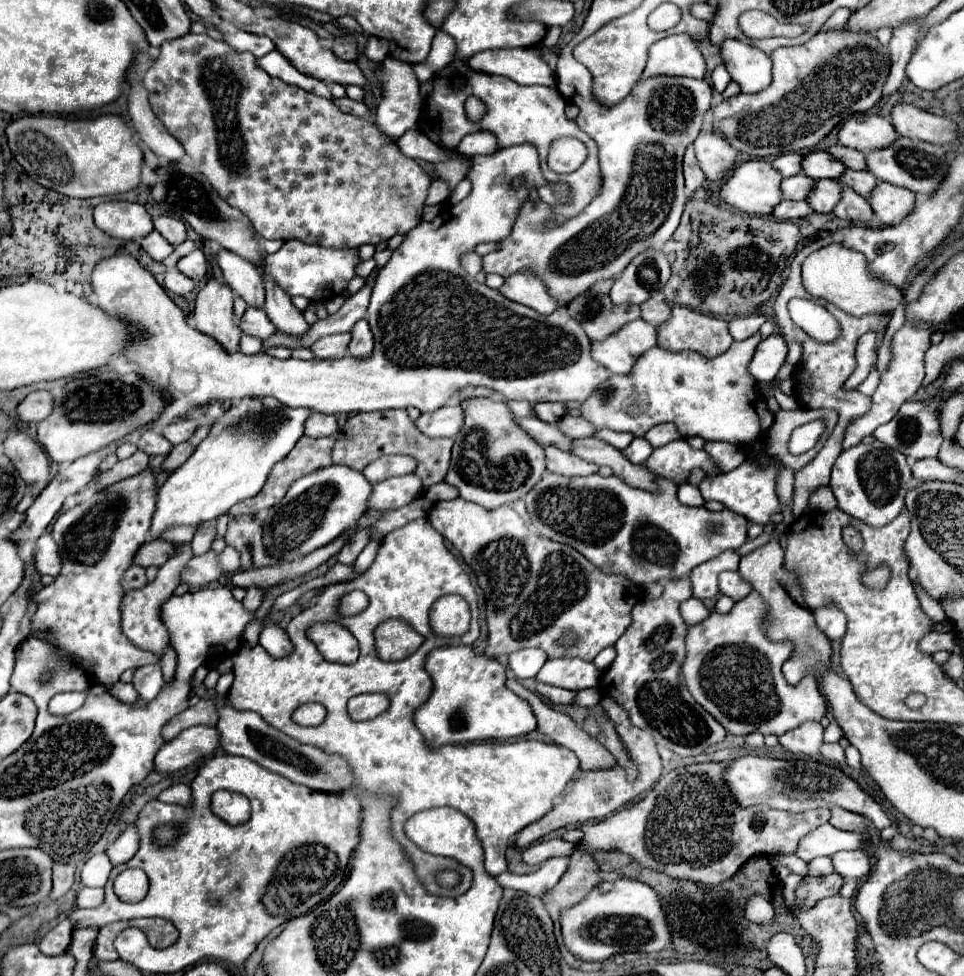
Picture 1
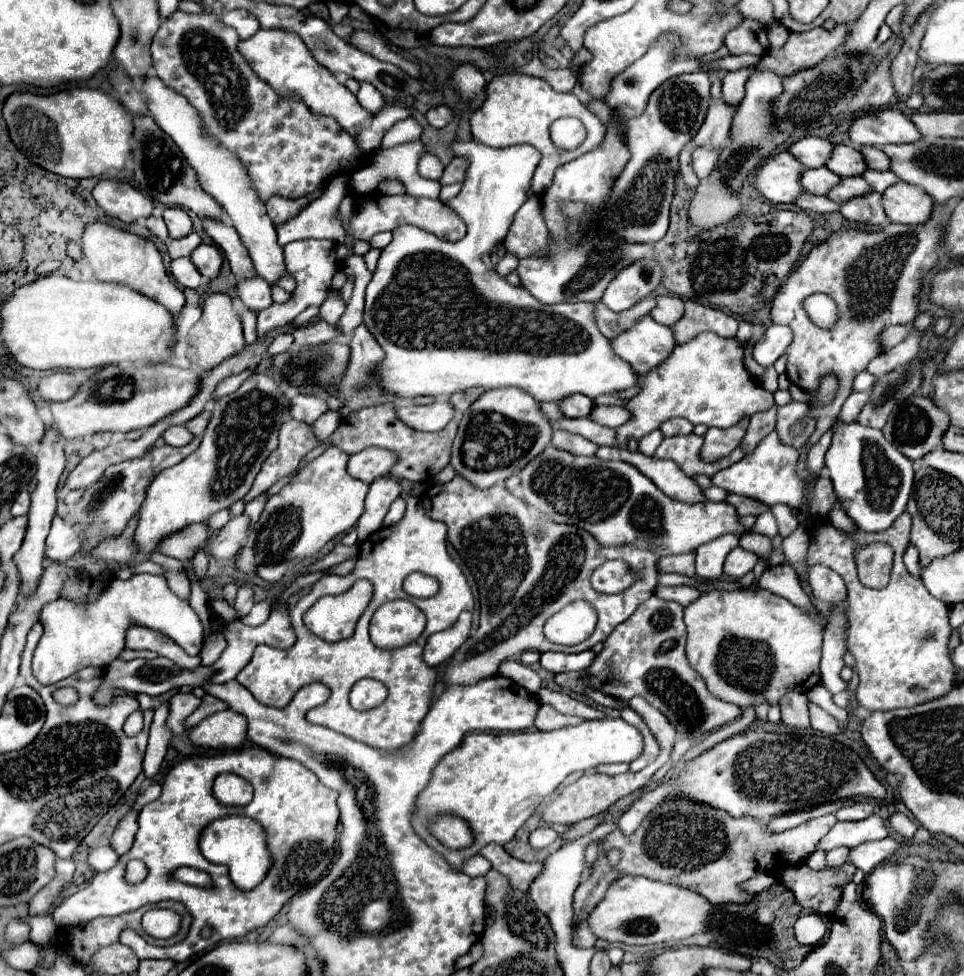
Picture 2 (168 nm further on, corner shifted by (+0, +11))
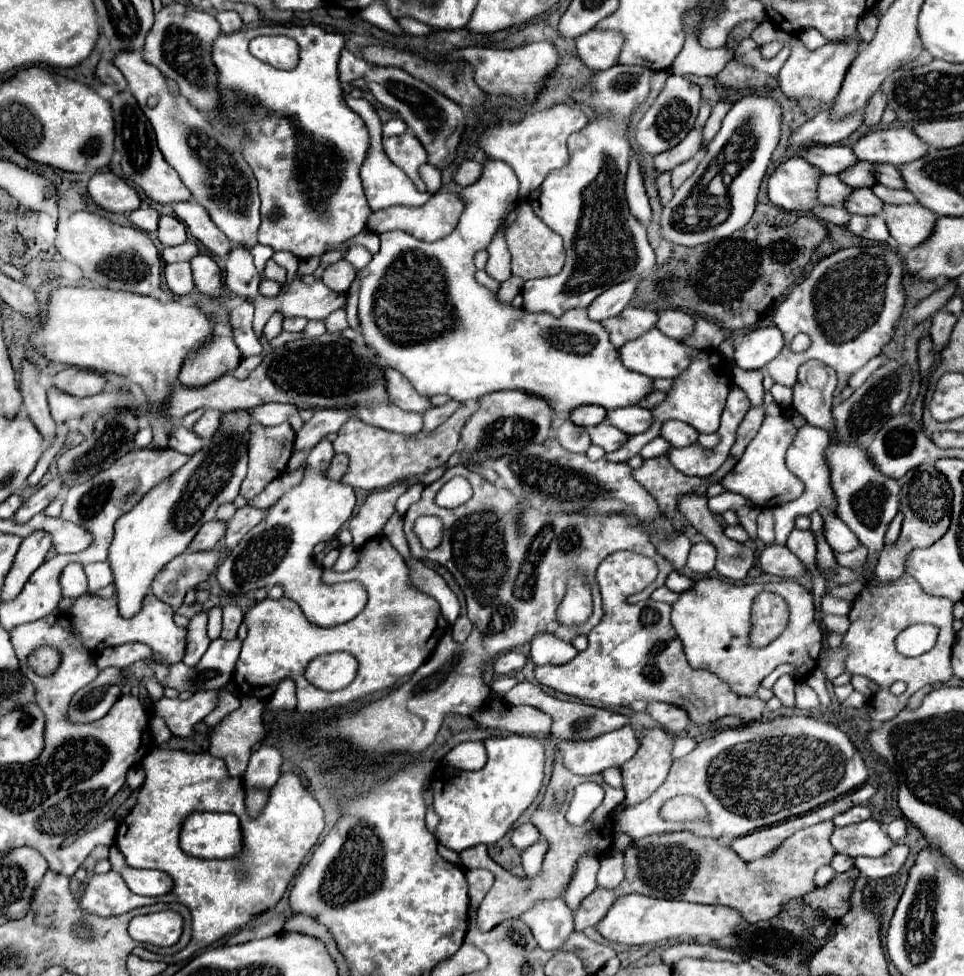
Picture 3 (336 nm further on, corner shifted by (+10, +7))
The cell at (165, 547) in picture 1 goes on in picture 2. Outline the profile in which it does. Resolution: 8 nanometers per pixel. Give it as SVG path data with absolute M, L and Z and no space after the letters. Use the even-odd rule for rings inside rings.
M190 524L182 530L162 538L156 550L160 550L162 554L166 554L170 558L178 558L182 562L188 562L194 558L196 550L202 544L206 544L206 540L208 540L206 524Z

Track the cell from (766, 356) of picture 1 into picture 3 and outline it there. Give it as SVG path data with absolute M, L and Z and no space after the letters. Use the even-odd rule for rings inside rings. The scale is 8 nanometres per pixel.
M776 326L752 330L734 344L734 364L742 370L758 370L774 360L782 346L784 338Z

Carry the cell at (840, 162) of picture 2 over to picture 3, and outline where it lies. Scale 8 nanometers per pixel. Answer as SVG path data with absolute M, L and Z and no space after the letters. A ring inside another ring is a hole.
M858 162L854 168L848 168L846 172L842 172L840 180L844 184L848 184L850 188L872 188L878 182L876 180L876 166L866 164L866 162Z

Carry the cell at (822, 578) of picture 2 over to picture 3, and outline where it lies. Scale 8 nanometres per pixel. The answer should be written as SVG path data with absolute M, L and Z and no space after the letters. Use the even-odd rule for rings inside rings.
M768 544L760 554L760 566L766 574L780 574L782 578L798 578L806 572L806 566L782 544Z

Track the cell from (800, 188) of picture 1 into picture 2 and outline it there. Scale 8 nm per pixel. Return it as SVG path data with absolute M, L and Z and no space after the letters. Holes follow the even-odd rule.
M824 166L814 170L804 170L800 174L800 186L810 194L826 194L828 188L836 184L836 180L840 180L840 176L836 176L834 172L828 172L828 168Z

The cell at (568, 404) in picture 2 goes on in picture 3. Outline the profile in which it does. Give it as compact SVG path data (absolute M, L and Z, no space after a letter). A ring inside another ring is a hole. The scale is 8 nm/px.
M590 406L578 408L578 412L570 414L570 420L574 420L574 424L584 426L584 428L598 426L606 420L606 410L604 408L590 408Z

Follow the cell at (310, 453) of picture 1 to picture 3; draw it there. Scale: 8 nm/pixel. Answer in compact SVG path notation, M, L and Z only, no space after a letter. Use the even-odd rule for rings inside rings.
M288 422L274 426L274 428L266 428L260 424L250 424L250 438L248 438L248 474L242 480L242 488L240 494L246 500L252 500L256 494L260 494L266 484L270 484L274 478L278 478L284 470L286 464L292 456L294 450L294 430Z

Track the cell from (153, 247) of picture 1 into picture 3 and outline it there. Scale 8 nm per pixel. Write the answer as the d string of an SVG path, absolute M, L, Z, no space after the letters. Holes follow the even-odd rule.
M142 206L138 210L134 210L130 214L130 222L140 228L140 230L146 230L146 232L154 232L158 228L158 212L150 206Z

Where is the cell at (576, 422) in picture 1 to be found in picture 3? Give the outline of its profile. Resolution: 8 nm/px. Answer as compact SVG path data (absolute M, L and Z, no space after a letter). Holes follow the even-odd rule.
M640 406L618 408L618 412L608 412L606 422L616 424L616 428L622 428L624 432L642 434L652 424L652 412L646 408L640 408Z

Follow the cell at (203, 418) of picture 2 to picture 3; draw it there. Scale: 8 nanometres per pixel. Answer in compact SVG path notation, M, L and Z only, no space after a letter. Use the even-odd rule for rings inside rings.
M206 410L204 416L196 422L194 432L198 432L198 436L202 436L202 438L212 438L216 434L216 430L220 428L220 420L222 420L222 412Z

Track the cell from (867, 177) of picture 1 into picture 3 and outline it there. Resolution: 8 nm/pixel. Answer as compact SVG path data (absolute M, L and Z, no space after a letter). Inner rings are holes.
M876 184L876 186L872 188L872 192L874 192L884 204L894 204L894 206L896 206L896 204L916 204L916 202L918 202L912 192L906 192L906 190L890 190L890 188L882 186L882 184Z

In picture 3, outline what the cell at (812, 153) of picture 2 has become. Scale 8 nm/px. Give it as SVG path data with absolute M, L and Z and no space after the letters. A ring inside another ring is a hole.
M826 146L826 148L808 148L804 158L810 164L816 164L824 174L840 174L846 168L858 164L854 150L850 146Z

